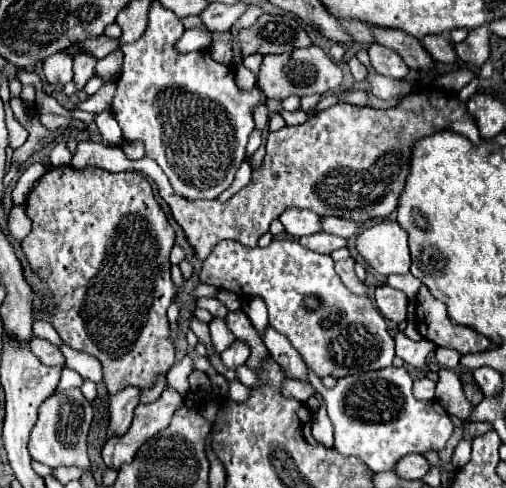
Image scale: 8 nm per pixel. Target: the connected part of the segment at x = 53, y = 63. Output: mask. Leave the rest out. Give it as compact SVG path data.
M61 51L43 61L43 73L51 85L57 85L57 83L65 85L73 79L71 65L73 65L73 57L69 53Z

